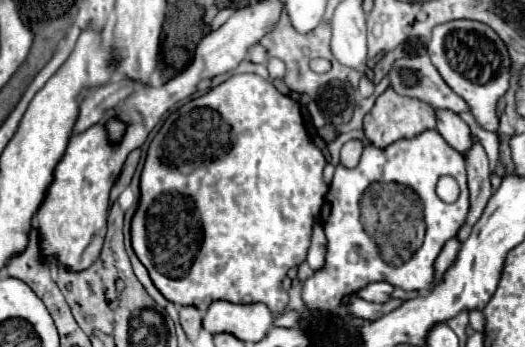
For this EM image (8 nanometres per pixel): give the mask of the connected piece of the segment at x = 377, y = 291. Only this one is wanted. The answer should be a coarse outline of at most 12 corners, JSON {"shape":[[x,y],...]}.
{"shape":[[368,283],[354,295],[364,301],[382,303],[390,299],[392,285]]}

